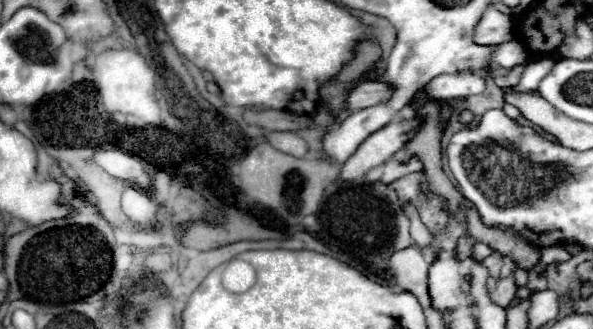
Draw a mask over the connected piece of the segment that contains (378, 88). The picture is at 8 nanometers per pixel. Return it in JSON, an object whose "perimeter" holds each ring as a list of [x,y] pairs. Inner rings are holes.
{"perimeter":[[[376,79],[362,81],[362,83],[358,83],[358,87],[354,91],[350,91],[348,107],[364,109],[364,107],[386,103],[386,101],[390,101],[390,97],[392,97],[392,87],[388,83],[382,83]]]}

